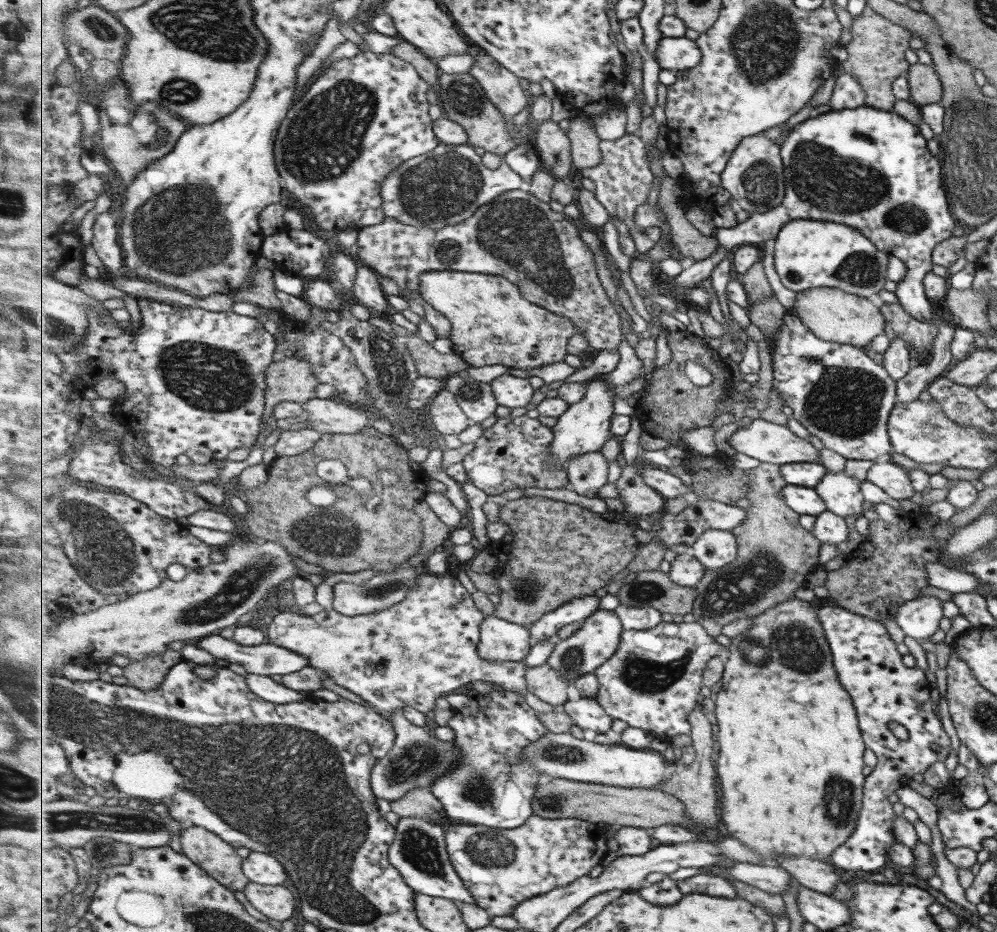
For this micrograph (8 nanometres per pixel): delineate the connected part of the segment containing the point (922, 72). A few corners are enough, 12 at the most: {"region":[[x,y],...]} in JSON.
{"region":[[908,65],[909,100],[939,103],[942,86],[932,66]]}

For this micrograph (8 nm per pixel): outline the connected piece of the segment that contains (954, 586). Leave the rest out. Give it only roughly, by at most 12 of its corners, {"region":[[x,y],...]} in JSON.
{"region":[[941,563],[924,564],[926,584],[977,594],[979,580]]}

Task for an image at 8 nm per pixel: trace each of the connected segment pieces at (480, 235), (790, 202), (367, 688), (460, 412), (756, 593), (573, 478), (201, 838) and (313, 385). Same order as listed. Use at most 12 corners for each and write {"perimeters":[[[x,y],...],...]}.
{"perimeters":[[[528,189],[441,230],[387,217],[359,264],[401,295],[496,274],[598,351],[621,318],[578,222]],[[865,104],[780,139],[786,198],[717,228],[773,242],[793,220],[858,229],[906,271],[922,278],[951,236],[940,161],[918,128]],[[423,569],[381,612],[277,613],[269,643],[390,714],[477,682],[523,693],[478,653],[485,618]],[[443,389],[430,404],[437,433],[459,434],[473,421]],[[751,481],[739,557],[706,569],[692,613],[714,637],[795,598],[819,542],[781,494]],[[602,451],[575,456],[567,470],[571,489],[598,498],[608,484]],[[193,825],[182,852],[227,888],[250,883],[244,858],[217,833]],[[296,355],[267,367],[263,428],[253,446],[227,456],[242,462],[263,444],[266,420],[283,401],[318,396],[313,365]]]}

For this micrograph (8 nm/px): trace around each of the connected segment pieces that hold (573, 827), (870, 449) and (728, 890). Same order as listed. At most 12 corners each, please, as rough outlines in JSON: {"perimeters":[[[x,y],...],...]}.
{"perimeters":[[[458,823],[455,870],[491,916],[587,876],[606,829]],[[792,310],[774,388],[845,460],[888,459],[896,381]],[[698,874],[678,881],[684,894],[740,898],[732,882]]]}

